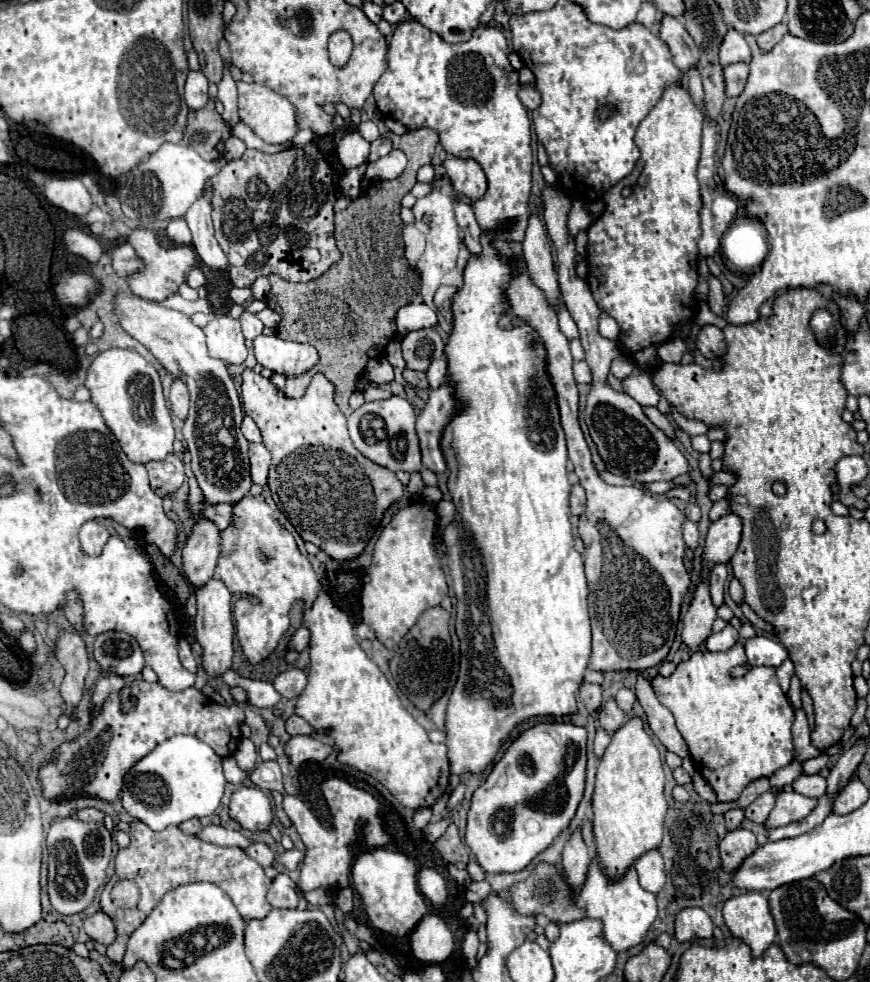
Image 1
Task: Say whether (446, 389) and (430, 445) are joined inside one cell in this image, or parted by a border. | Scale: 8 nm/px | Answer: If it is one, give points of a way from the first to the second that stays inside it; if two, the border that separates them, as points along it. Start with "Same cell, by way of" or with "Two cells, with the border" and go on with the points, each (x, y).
Same cell, by way of (435, 402), (432, 443)

